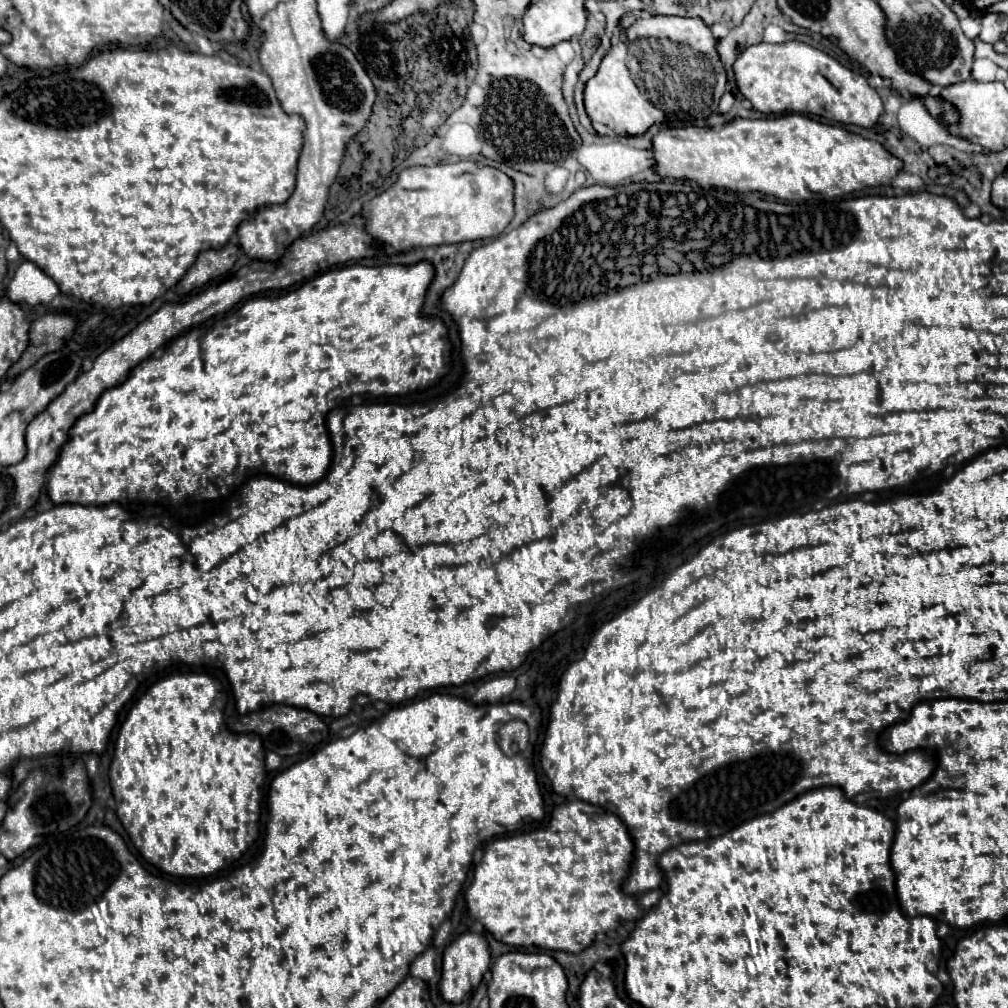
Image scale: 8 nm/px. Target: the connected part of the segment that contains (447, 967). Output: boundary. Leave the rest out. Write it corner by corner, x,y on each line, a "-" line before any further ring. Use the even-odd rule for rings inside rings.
464,933
458,939
454,939
442,955
442,977
438,983
438,991
446,1003
468,1003
472,999
472,993
480,985
484,973
490,969
490,949
484,939
484,935
478,933

